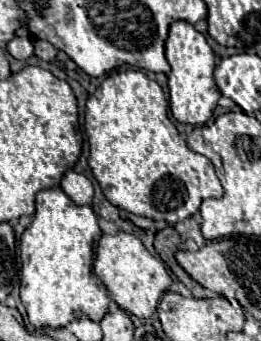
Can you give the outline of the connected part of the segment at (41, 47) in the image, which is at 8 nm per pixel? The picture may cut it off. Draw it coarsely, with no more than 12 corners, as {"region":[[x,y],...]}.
{"region":[[35,40],[35,54],[41,60],[57,58],[57,50],[45,40]]}

